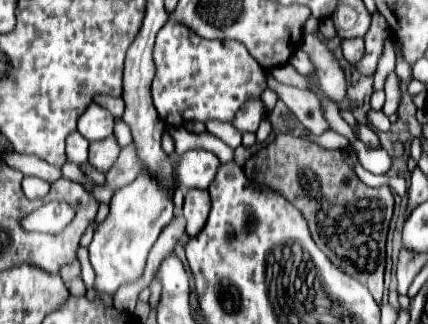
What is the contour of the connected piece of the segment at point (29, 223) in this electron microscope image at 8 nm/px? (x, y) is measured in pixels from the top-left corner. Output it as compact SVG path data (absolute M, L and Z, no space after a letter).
M50 201L44 203L42 207L34 209L28 213L20 225L26 231L36 231L36 233L58 233L62 231L70 221L74 219L74 209L70 209L68 203L62 201Z

